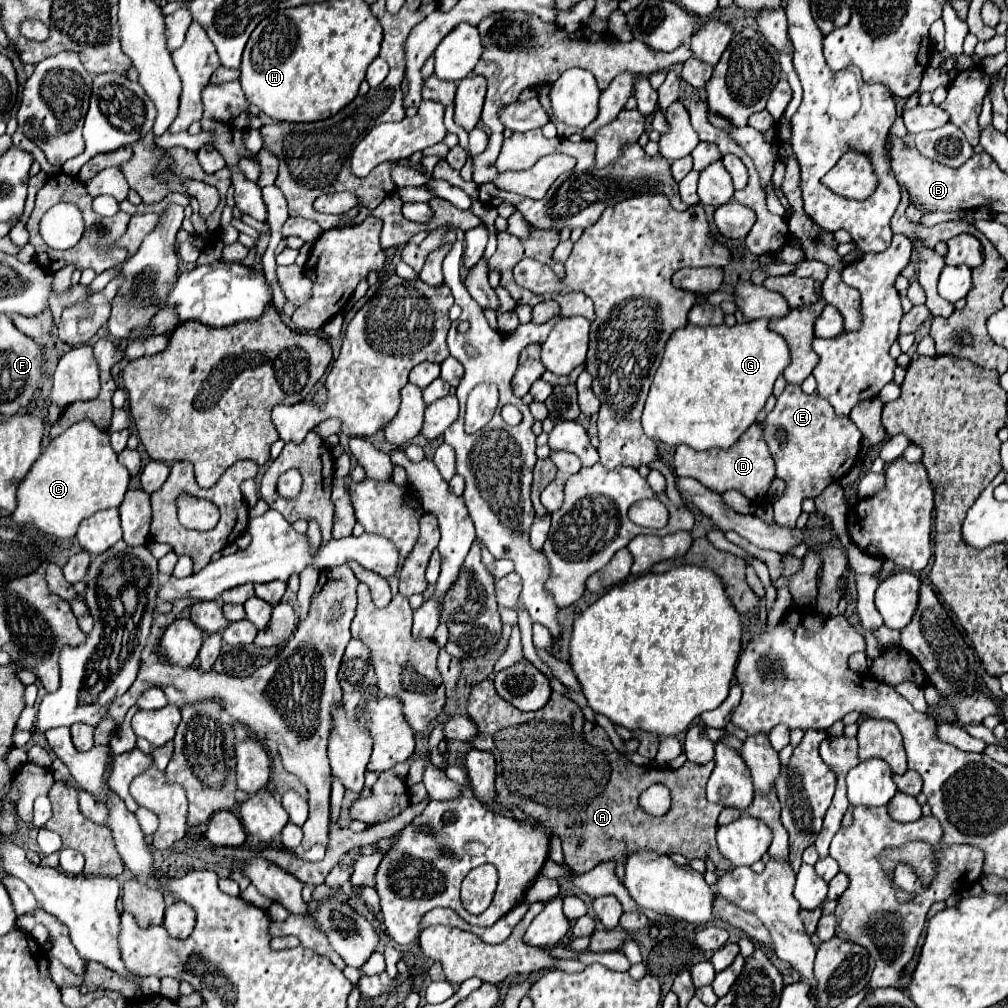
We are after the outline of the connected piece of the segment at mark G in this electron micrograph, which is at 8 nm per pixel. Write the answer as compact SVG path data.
M769 320L744 322L734 326L684 326L676 330L664 348L662 362L652 380L648 400L642 414L646 436L656 438L668 446L688 444L694 450L728 448L740 434L756 422L762 414L768 396L772 394L774 380L790 364L790 348L784 338L768 328Z

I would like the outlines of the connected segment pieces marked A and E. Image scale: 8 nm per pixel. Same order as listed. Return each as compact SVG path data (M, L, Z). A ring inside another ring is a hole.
M484 680L480 684L476 684L472 688L472 694L470 694L470 702L468 702L468 716L472 720L476 720L476 724L480 726L480 738L476 738L476 742L472 742L474 748L480 748L480 750L486 750L490 754L494 754L496 758L496 792L498 792L498 804L508 810L512 806L518 806L528 818L532 818L534 822L540 822L548 834L556 834L560 840L562 840L562 850L564 850L564 858L566 858L566 866L572 868L572 872L576 874L584 874L588 870L592 870L594 866L598 866L600 862L608 862L608 860L614 860L616 862L616 876L620 882L624 882L624 864L626 864L626 858L634 852L642 852L642 850L648 850L648 852L658 852L658 854L664 854L664 856L670 856L670 854L682 854L688 860L692 860L695 857L697 859L706 859L706 856L714 862L714 866L718 868L718 872L724 872L728 868L732 868L732 864L718 852L718 846L716 846L716 818L718 814L722 812L722 806L720 804L710 804L706 800L706 782L708 782L708 776L714 768L714 762L708 762L708 764L694 764L694 762L684 762L682 768L678 770L672 770L672 768L664 768L664 766L636 766L632 764L630 760L624 760L612 746L606 730L602 726L596 724L596 728L590 732L590 734L584 734L582 732L582 724L584 724L584 714L580 710L580 706L576 702L572 702L570 698L558 694L558 692L552 692L550 700L546 702L546 706L542 710L536 710L536 712L520 712L518 708L514 708L510 702L506 702L504 698L498 696L498 692L494 690L494 682L492 680ZM652 784L664 784L670 788L670 796L672 796L672 806L670 810L664 814L664 816L652 816L648 812L644 812L638 804L638 798L640 794L650 788Z
M788 384L786 390L778 396L778 402L770 414L766 414L766 420L760 424L764 442L774 458L776 464L776 476L786 480L786 490L778 502L774 502L774 518L784 528L796 528L796 520L802 514L802 500L804 498L816 498L828 484L838 482L844 474L848 474L858 458L860 452L860 430L854 426L854 422L848 416L838 416L826 398L820 398L820 394L804 394L800 386Z

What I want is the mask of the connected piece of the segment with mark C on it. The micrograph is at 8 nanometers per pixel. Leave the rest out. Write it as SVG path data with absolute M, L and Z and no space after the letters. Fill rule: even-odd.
M76 422L76 426L70 426L48 444L20 484L18 508L12 520L20 526L34 522L40 532L56 538L72 538L84 518L104 508L118 508L124 502L126 490L128 470L118 462L110 446L110 436L94 422Z

